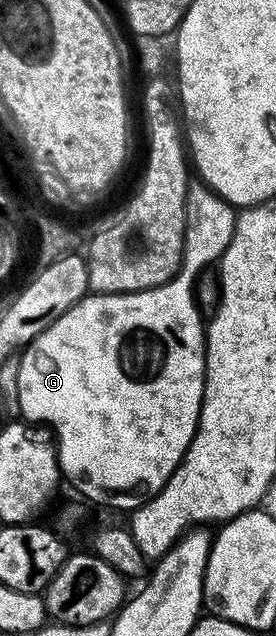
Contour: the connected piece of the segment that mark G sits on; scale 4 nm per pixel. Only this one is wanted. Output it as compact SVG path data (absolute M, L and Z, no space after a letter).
M199 180L189 181L186 200L184 201L186 216L184 217L184 259L175 278L166 284L155 286L153 290L137 290L134 294L98 294L89 293L81 302L74 304L65 314L58 316L50 328L46 328L32 342L24 347L20 355L18 368L18 400L19 413L29 423L43 424L50 428L58 447L59 467L65 479L72 481L92 502L101 502L104 506L117 506L120 510L131 512L143 502L151 498L163 488L166 480L176 471L178 463L184 459L190 440L196 431L196 423L200 420L200 406L204 402L204 355L206 353L206 326L200 318L202 311L197 305L195 284L201 273L207 271L222 255L234 236L237 207L232 206L222 196L218 196Z

